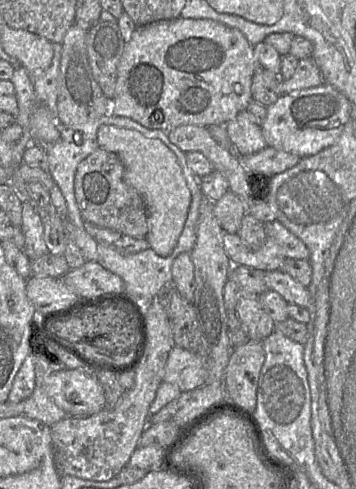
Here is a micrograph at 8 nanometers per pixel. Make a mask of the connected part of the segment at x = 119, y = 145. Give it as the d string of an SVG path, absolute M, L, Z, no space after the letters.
M102 125L97 132L101 149L118 155L124 166L124 180L143 198L148 217L146 240L150 249L167 257L177 245L191 204L191 192L175 154L160 140L147 138L133 129Z

